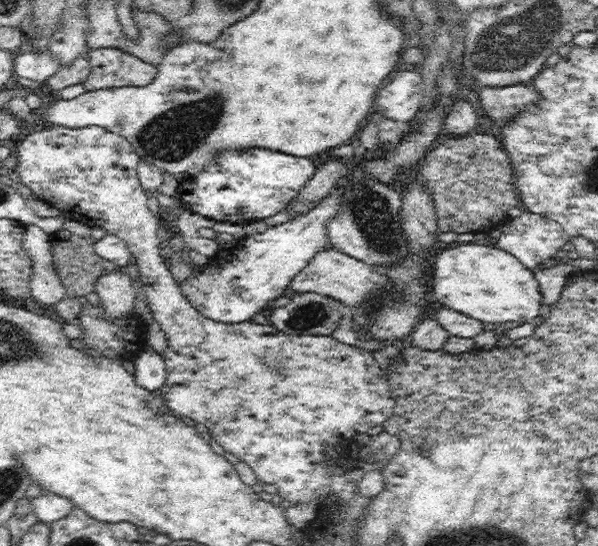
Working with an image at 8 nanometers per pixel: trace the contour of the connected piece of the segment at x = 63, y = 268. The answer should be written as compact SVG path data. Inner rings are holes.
M67 229L57 230L50 234L52 261L61 284L65 287L66 296L70 299L84 298L89 292L95 291L95 284L99 276L107 272L113 272L117 265L98 255L94 251L93 238L82 238L73 235Z

